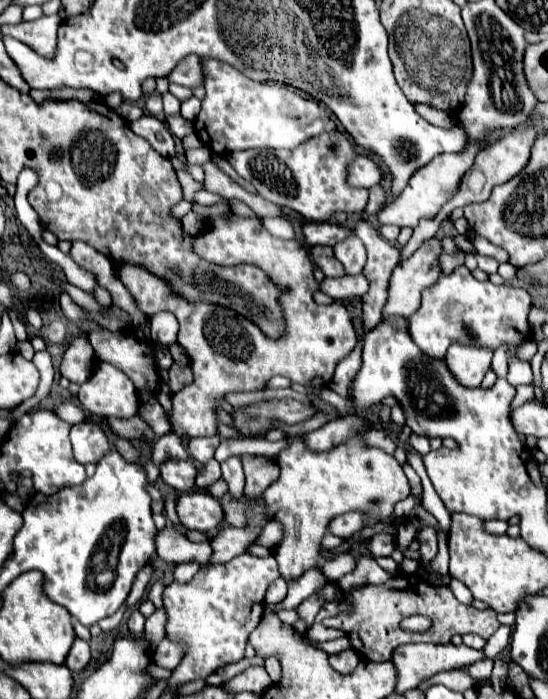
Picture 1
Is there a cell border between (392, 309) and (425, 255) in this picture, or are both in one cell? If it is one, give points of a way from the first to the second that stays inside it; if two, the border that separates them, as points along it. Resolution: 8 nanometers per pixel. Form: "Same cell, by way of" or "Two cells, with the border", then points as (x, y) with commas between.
Same cell, by way of (401, 284)

